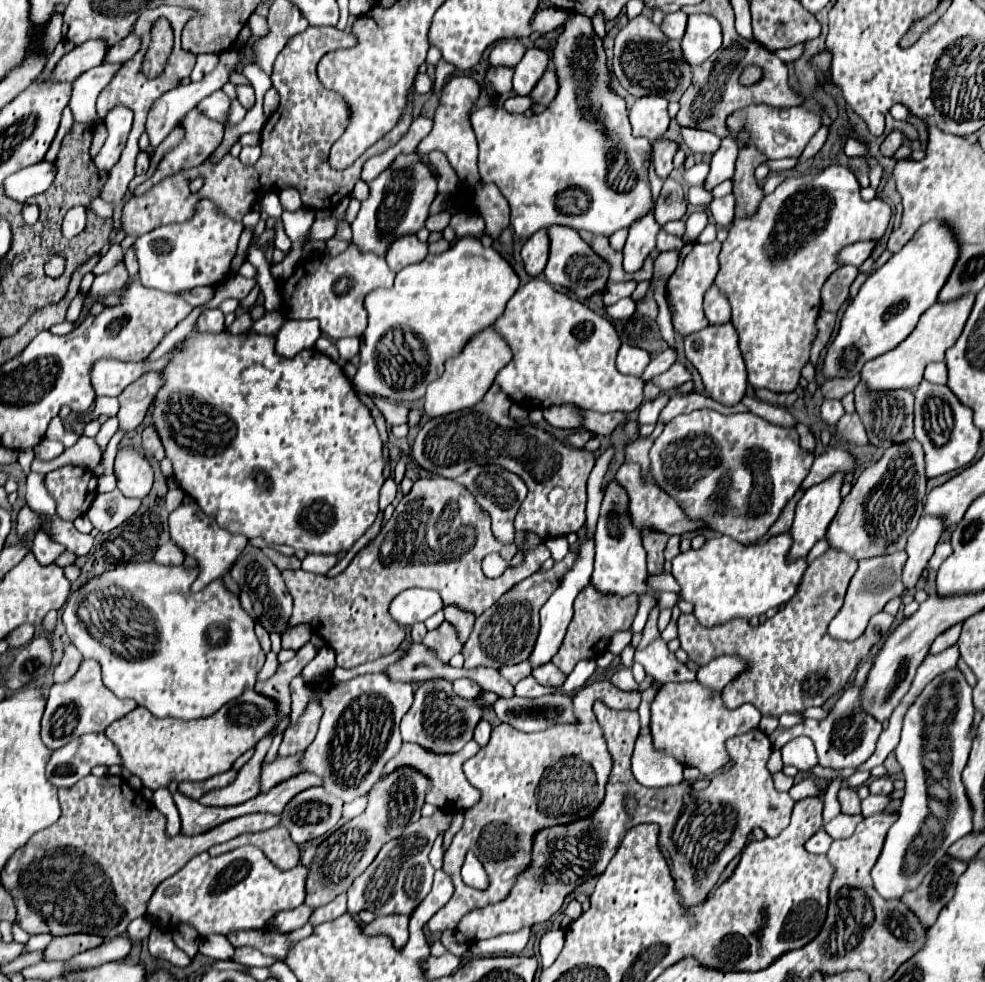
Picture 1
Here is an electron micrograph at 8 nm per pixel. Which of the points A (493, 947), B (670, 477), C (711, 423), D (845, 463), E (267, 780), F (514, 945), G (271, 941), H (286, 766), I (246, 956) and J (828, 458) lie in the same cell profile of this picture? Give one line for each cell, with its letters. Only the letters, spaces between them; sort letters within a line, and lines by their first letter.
A F
B C
D J
E H
G
I

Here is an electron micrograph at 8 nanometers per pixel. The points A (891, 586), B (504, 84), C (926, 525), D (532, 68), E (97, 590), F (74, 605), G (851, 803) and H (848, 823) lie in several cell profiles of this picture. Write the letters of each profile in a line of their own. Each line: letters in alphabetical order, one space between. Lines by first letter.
A
B
C
D
E F
G
H

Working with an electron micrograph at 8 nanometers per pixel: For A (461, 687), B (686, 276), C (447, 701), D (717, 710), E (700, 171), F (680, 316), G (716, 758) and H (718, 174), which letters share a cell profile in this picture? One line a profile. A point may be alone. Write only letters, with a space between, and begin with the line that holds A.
A
B F
C
D G
E
H

